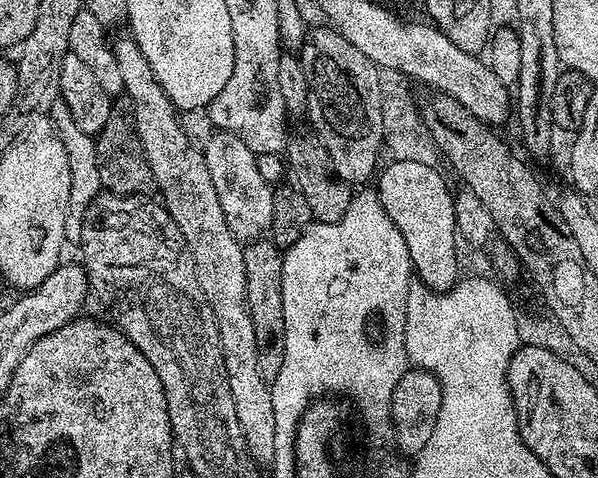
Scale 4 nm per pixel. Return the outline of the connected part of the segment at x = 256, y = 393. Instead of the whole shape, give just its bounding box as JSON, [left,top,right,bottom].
[111,37,275,461]

